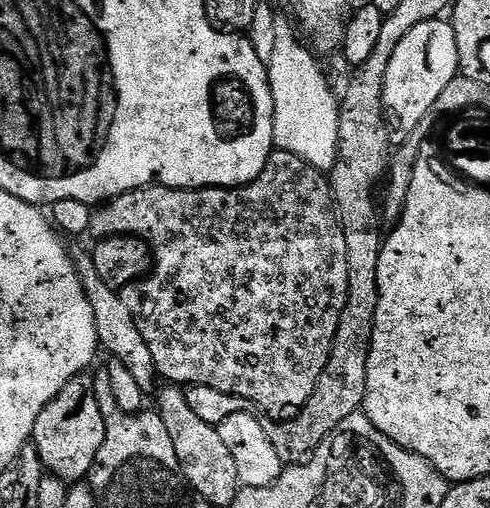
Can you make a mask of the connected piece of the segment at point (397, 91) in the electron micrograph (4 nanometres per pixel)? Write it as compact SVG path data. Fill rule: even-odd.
M445 19L420 22L396 46L392 62L388 62L388 74L384 74L384 98L386 127L395 143L408 138L424 114L435 105L436 98L447 88L448 82L459 75L456 54L456 34L453 23Z

